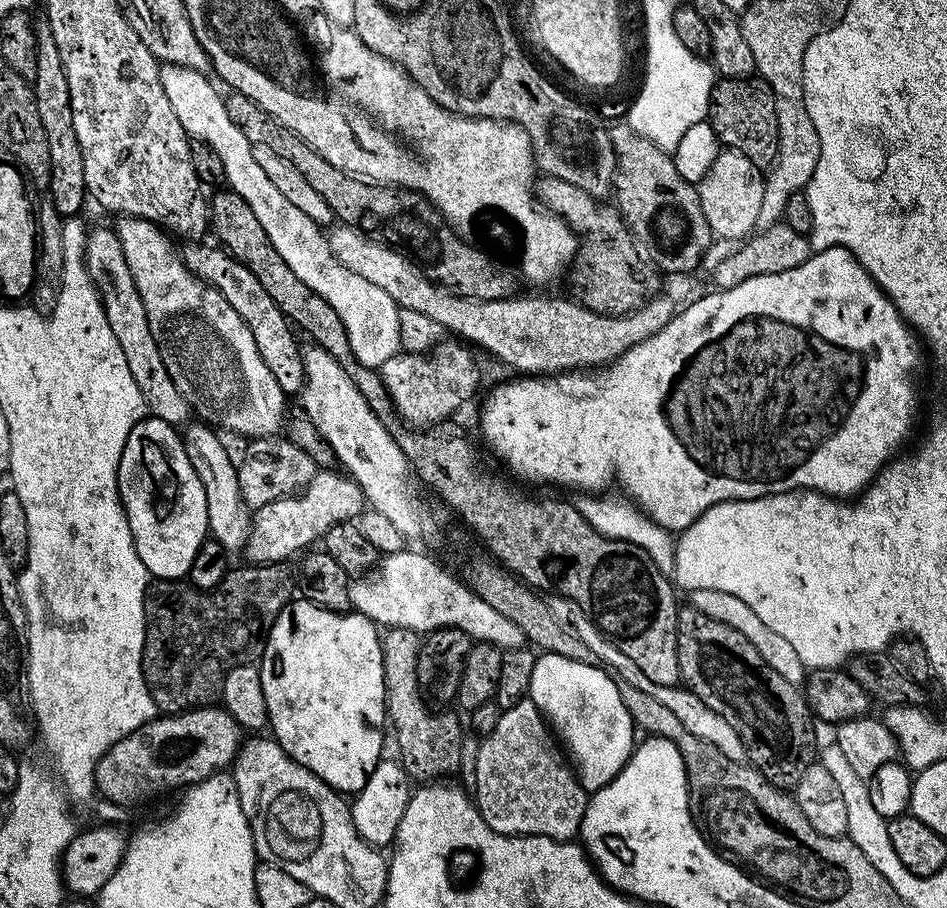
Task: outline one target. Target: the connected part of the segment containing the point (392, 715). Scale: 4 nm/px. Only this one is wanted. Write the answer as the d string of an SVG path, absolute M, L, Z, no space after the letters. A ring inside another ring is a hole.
M389 627L382 636L384 649L384 691L386 693L386 716L390 728L396 731L396 748L400 751L398 763L412 782L436 782L448 775L459 773L459 759L465 725L452 710L431 712L423 700L418 682L418 654L422 640L410 629Z

